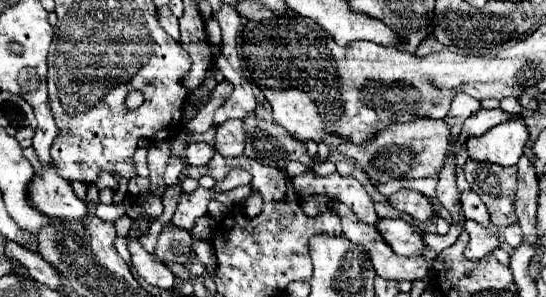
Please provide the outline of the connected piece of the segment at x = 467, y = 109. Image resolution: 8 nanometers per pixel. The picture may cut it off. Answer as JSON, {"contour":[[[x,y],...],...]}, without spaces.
{"contour":[[[461,92],[461,94],[457,94],[457,96],[453,98],[451,110],[449,110],[447,118],[445,118],[445,122],[451,126],[453,138],[459,134],[465,118],[469,118],[471,114],[475,114],[479,108],[481,108],[481,104],[479,104],[475,98],[469,98],[465,92]]]}

